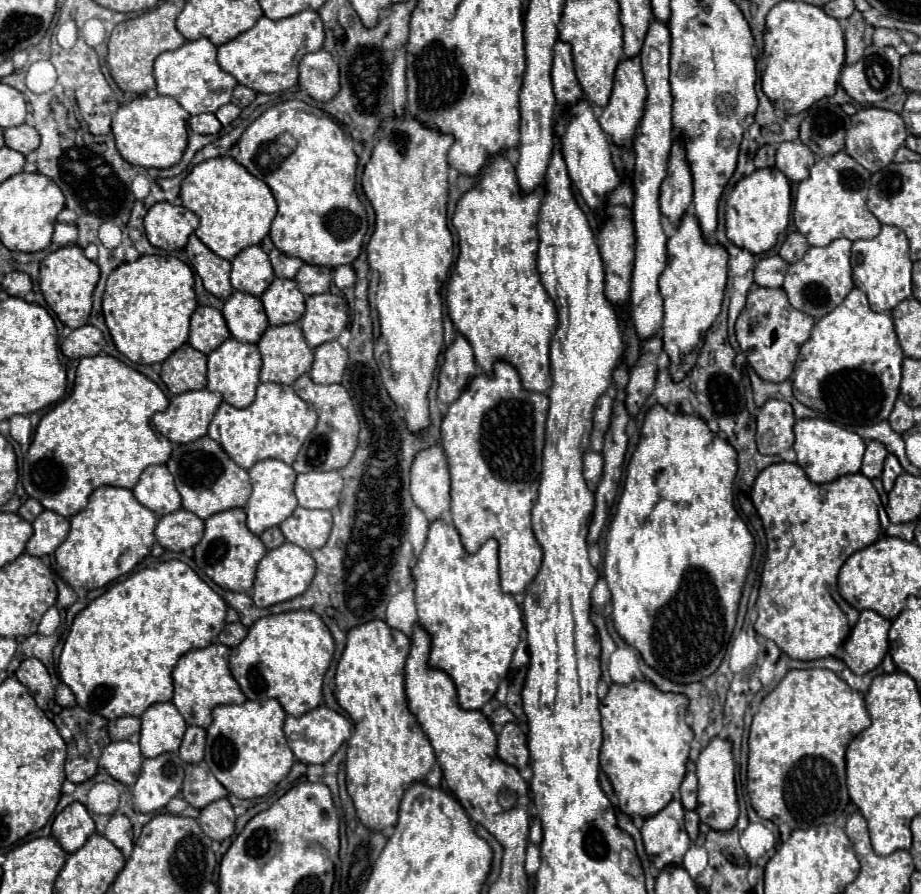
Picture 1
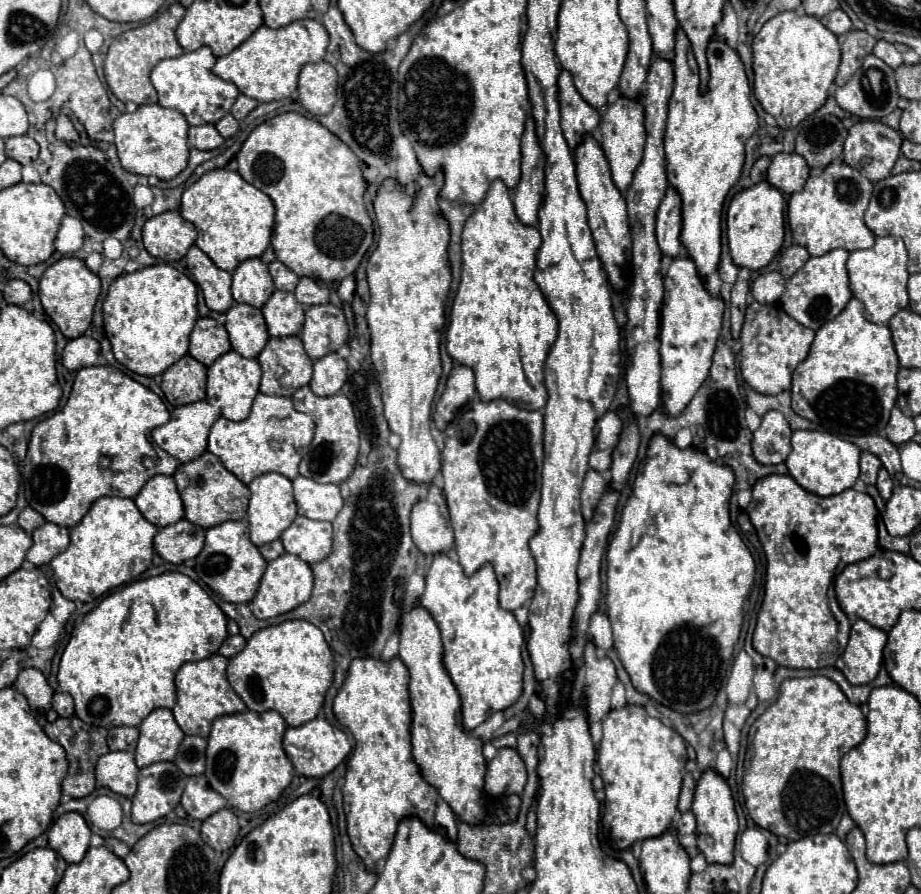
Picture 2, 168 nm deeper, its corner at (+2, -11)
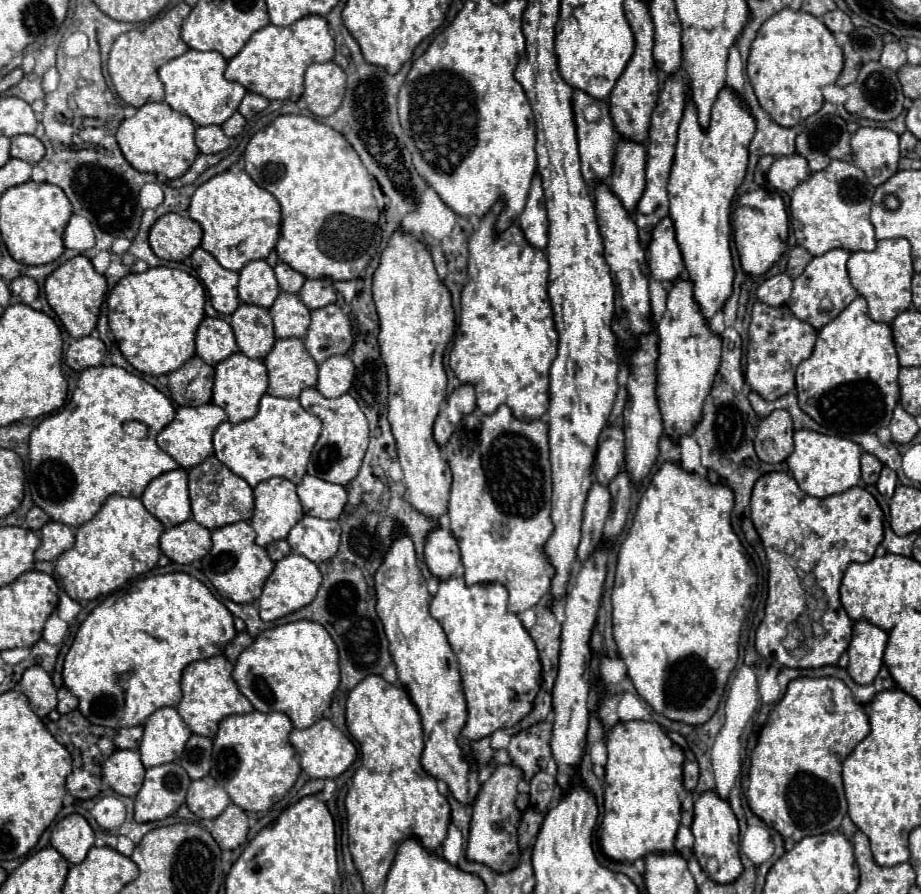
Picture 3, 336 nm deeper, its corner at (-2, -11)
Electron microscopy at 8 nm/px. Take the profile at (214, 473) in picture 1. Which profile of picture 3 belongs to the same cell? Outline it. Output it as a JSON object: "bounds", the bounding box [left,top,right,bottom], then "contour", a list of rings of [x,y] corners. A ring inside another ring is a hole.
{"bounds":[189,455,253,531],"contour":[[[215,455],[207,457],[203,463],[191,467],[189,471],[189,497],[193,519],[207,527],[209,531],[219,529],[229,523],[249,521],[253,515],[253,489],[235,473],[231,473]]]}

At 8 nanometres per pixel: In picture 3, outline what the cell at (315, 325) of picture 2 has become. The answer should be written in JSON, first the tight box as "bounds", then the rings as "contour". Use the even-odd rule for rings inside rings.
{"bounds":[305,303,351,363],"contour":[[[335,303],[311,311],[311,325],[305,335],[305,347],[317,363],[323,363],[333,355],[347,353],[351,345],[351,321]]]}

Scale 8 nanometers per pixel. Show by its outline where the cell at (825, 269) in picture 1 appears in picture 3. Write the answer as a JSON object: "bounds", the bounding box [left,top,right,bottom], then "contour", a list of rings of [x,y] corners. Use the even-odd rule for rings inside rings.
{"bounds":[789,249,857,329],"contour":[[[831,249],[821,257],[813,257],[811,263],[805,267],[805,271],[793,281],[793,293],[789,299],[789,309],[795,317],[801,321],[807,321],[815,329],[821,329],[829,321],[833,321],[855,297],[857,291],[851,287],[849,275],[847,275],[847,263],[849,253],[843,249]]]}

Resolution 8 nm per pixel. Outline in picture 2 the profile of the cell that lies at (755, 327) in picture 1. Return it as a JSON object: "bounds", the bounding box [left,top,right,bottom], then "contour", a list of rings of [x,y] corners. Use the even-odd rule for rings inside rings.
{"bounds":[741,301,815,393],"contour":[[[751,301],[741,329],[741,375],[757,393],[781,393],[791,387],[795,367],[807,357],[815,331],[791,319],[777,303],[761,305]]]}

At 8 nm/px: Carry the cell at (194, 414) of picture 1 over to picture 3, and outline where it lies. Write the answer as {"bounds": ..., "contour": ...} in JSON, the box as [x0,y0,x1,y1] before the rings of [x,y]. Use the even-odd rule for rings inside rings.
{"bounds":[157,403,227,469],"contour":[[[205,403],[197,407],[179,407],[175,419],[157,435],[157,445],[165,453],[169,453],[183,469],[191,469],[201,461],[205,461],[209,455],[213,455],[213,443],[211,443],[213,431],[225,419],[227,419],[227,413],[213,403]]]}

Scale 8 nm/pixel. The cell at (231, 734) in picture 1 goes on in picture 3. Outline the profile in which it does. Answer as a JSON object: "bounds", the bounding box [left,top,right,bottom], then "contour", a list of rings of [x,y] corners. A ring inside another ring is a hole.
{"bounds":[211,713,301,811],"contour":[[[285,713],[231,715],[219,723],[213,741],[211,777],[227,791],[231,801],[245,811],[265,811],[277,803],[301,773],[297,751],[289,743],[293,725]]]}

